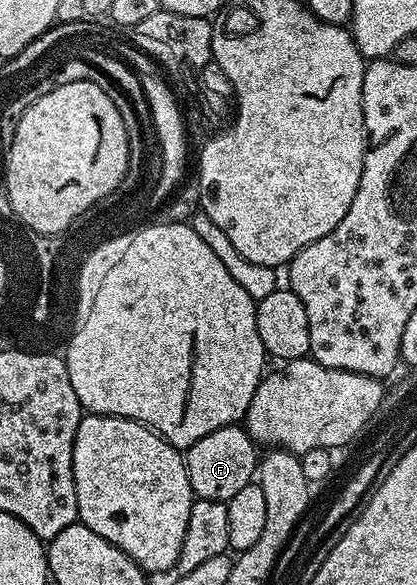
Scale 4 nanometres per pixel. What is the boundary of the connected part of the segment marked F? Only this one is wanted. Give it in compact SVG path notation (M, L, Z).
M240 424L219 427L219 431L203 435L199 443L184 450L183 456L194 498L203 501L229 502L242 487L251 484L259 469L258 446Z

